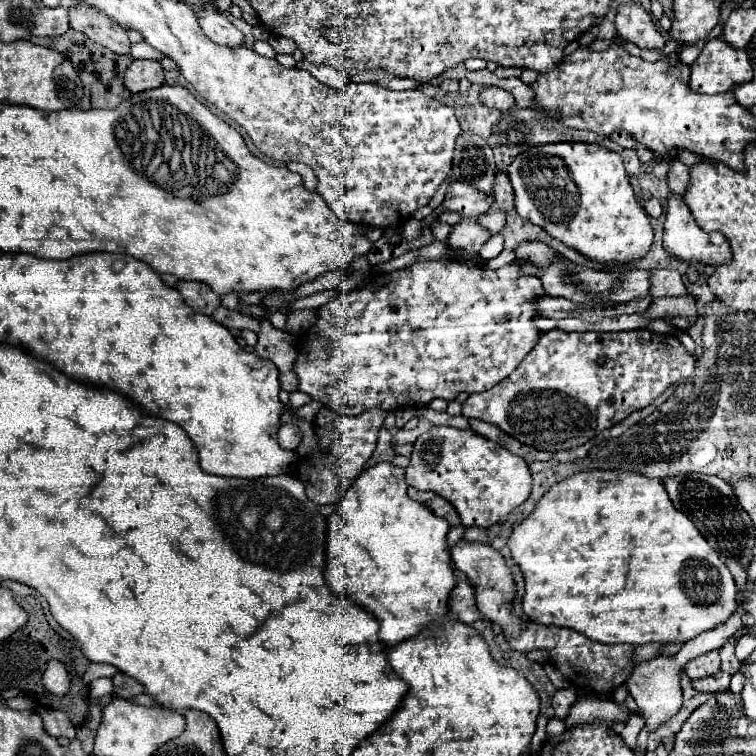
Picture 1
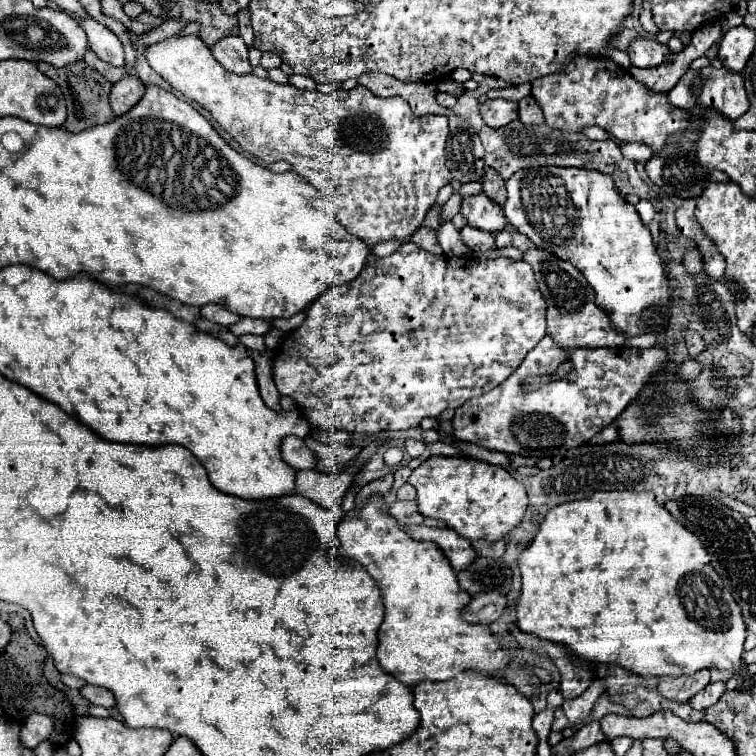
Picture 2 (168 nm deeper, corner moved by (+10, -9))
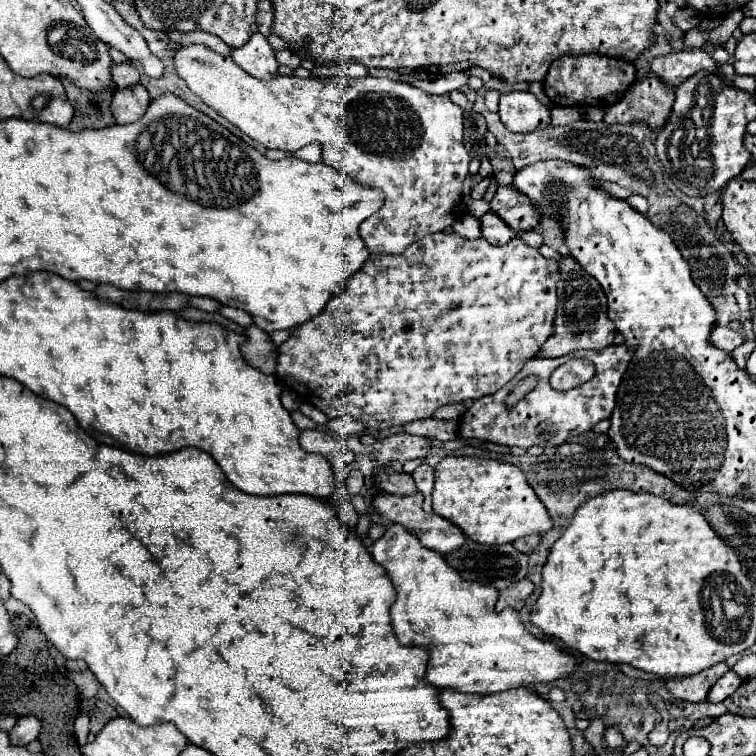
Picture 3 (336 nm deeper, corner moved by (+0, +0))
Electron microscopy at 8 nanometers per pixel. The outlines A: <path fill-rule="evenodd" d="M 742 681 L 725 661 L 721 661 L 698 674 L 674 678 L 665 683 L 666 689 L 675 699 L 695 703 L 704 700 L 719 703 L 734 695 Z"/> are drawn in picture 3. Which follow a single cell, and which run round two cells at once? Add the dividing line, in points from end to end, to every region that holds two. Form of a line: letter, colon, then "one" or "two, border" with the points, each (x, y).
A: two, border (729, 669), (709, 688), (706, 695), (707, 699)

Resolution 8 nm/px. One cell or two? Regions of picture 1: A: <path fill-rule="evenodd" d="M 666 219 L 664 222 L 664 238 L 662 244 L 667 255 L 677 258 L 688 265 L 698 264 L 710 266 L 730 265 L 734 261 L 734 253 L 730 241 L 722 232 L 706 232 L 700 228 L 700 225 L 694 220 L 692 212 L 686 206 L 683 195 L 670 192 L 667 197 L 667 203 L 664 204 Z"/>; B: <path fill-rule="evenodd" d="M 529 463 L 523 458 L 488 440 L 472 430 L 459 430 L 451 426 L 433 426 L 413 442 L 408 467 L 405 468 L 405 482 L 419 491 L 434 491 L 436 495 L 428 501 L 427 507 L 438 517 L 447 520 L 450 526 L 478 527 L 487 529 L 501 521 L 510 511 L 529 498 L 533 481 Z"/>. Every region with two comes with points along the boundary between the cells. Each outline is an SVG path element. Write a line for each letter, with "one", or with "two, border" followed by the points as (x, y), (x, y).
A: one
B: two, border (437, 495), (443, 497), (453, 507), (461, 523)

